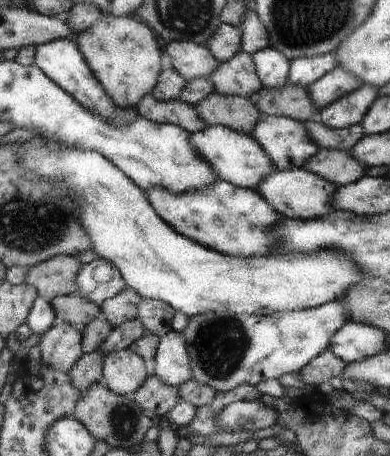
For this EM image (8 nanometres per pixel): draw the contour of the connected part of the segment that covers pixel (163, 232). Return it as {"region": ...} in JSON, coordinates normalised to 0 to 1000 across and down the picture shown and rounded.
{"region":[[[97,296],[51,320],[51,364],[136,406],[164,401],[169,417],[205,452],[205,474],[223,515],[231,515],[236,548],[303,588],[323,629],[362,654],[413,658],[479,693],[541,684],[662,691],[674,680],[705,686],[808,678],[887,649],[910,623],[938,607],[936,594],[897,559],[856,546],[823,546],[792,559],[749,555],[603,564],[521,542],[438,500],[385,452],[374,421],[362,421],[351,404],[254,333],[187,325],[133,327]]]}

